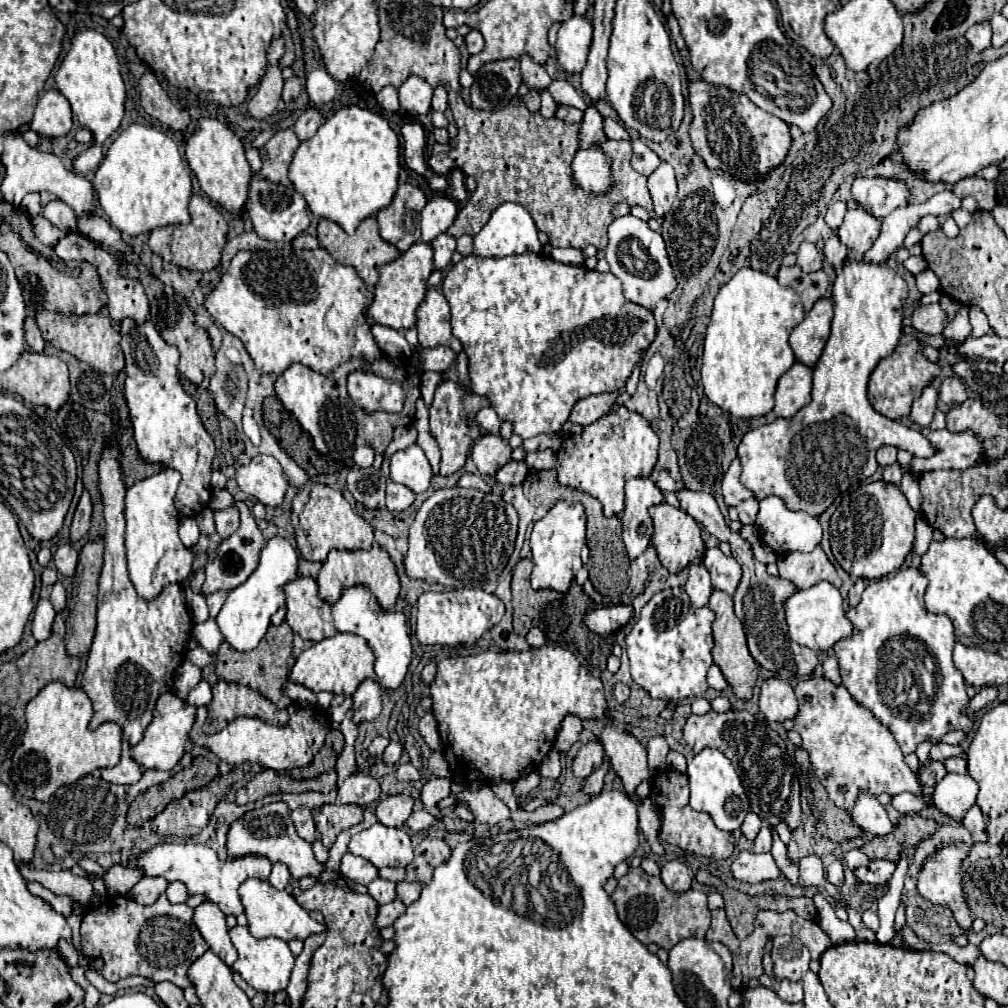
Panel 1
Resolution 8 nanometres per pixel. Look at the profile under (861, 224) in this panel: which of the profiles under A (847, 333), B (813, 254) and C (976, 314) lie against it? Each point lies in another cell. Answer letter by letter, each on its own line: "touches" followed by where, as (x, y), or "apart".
A: touches (856, 256)
B: apart
C: apart

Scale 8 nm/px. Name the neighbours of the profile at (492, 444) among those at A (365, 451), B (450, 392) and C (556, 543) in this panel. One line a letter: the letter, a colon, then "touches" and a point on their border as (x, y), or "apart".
A: apart
B: touches (474, 441)
C: apart

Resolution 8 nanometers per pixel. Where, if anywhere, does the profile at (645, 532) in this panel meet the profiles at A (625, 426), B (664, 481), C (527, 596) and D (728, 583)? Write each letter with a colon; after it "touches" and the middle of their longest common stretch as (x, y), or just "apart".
A: touches (624, 489)
B: touches (657, 484)
C: apart
D: apart

